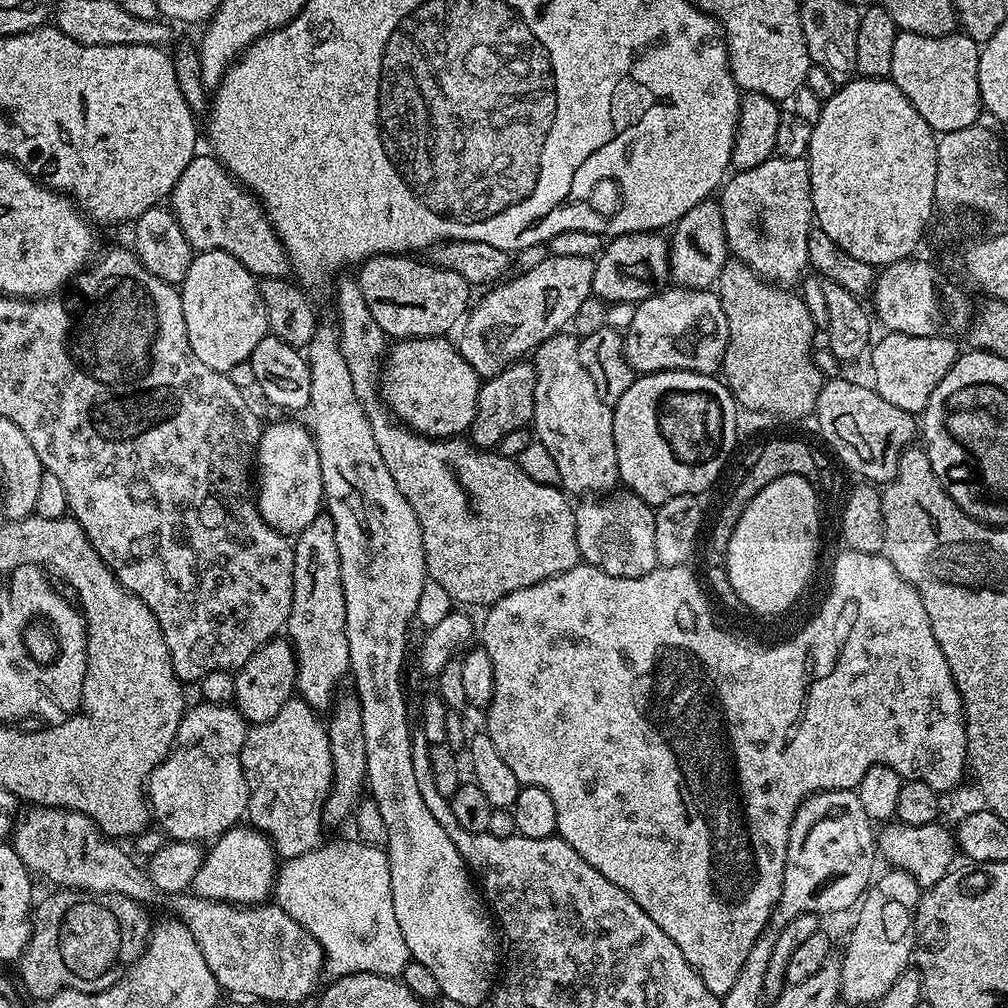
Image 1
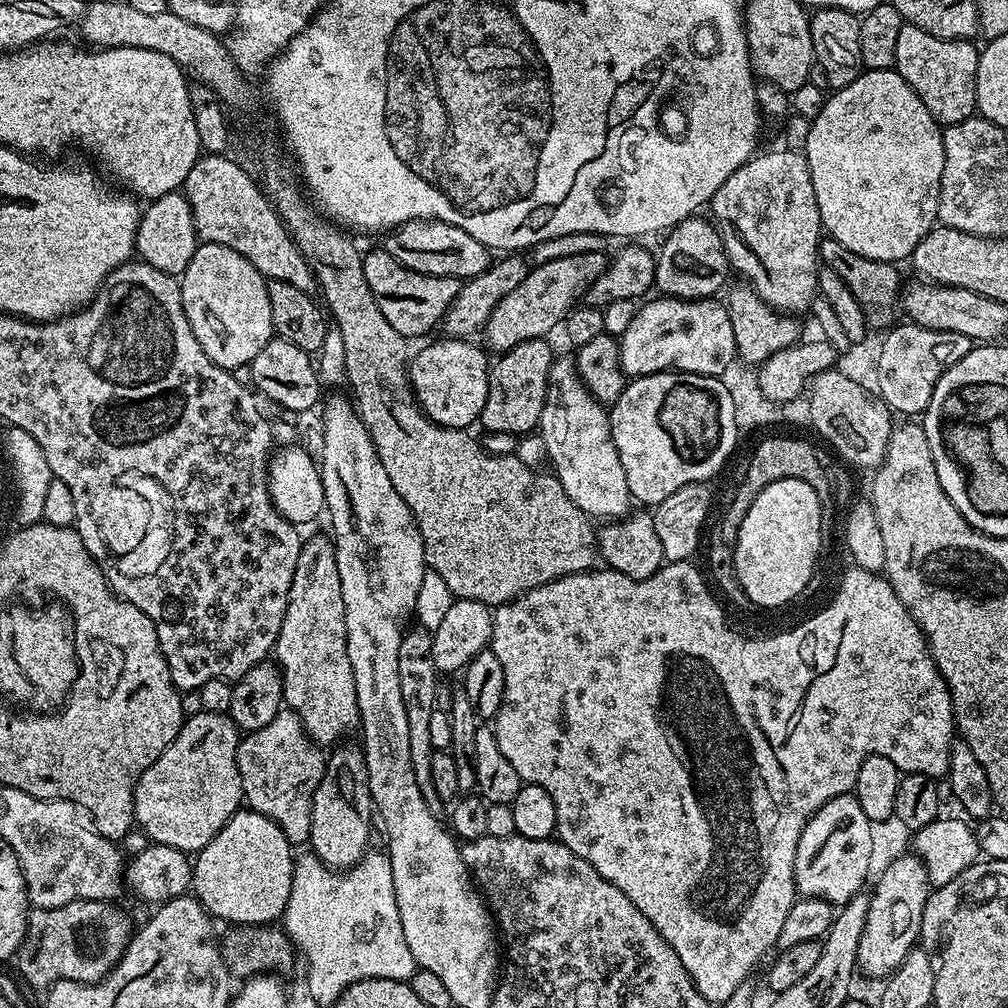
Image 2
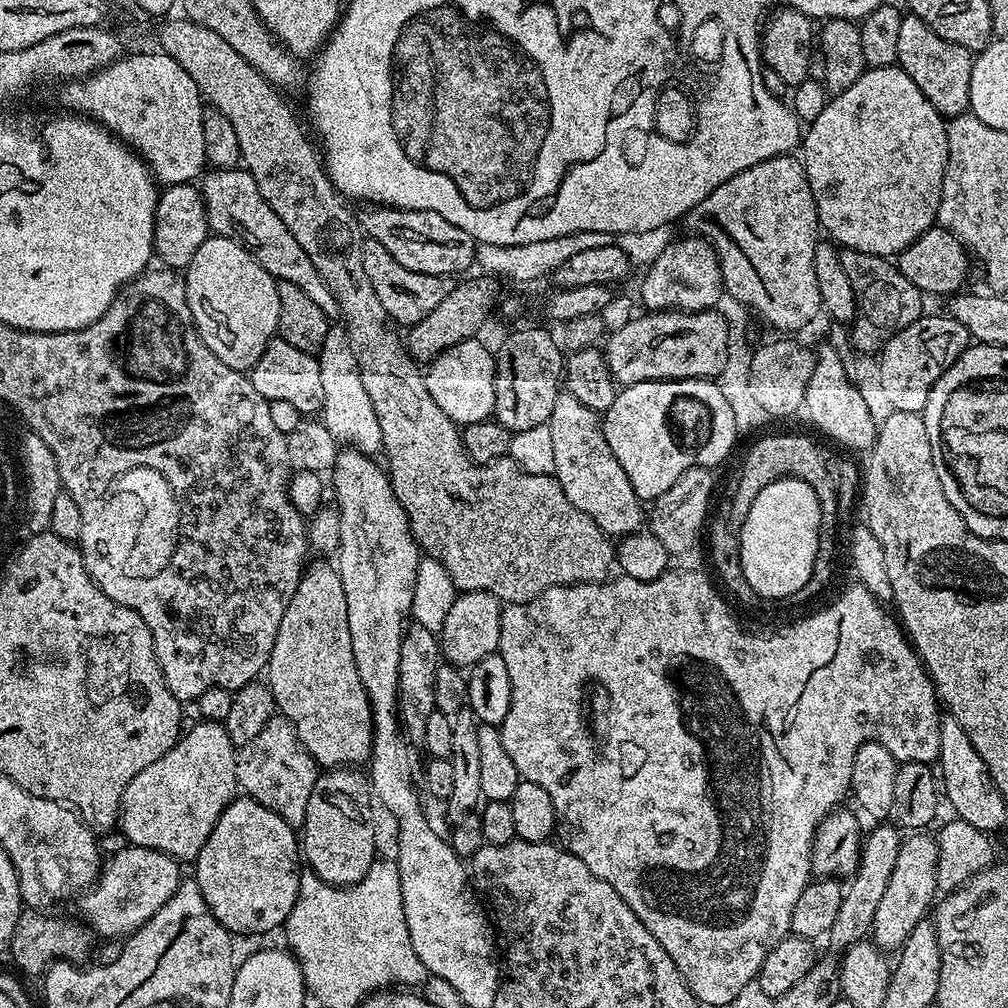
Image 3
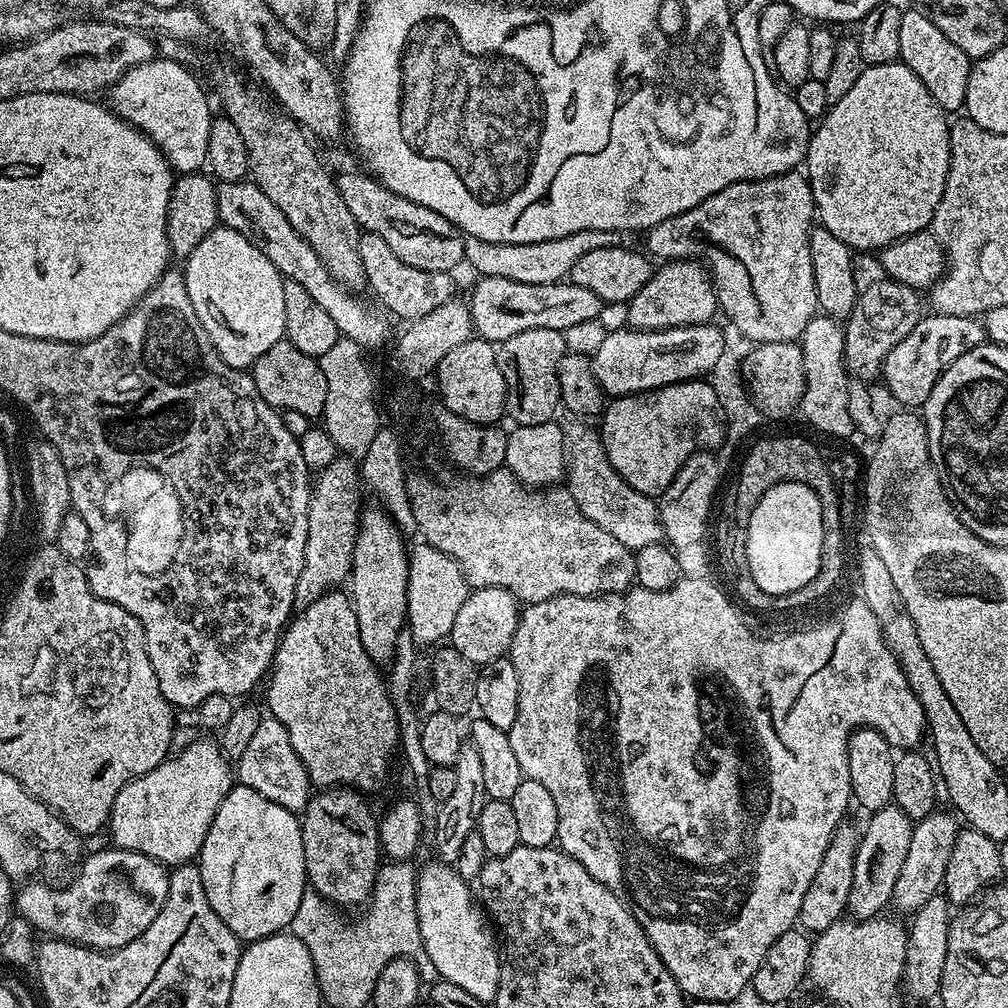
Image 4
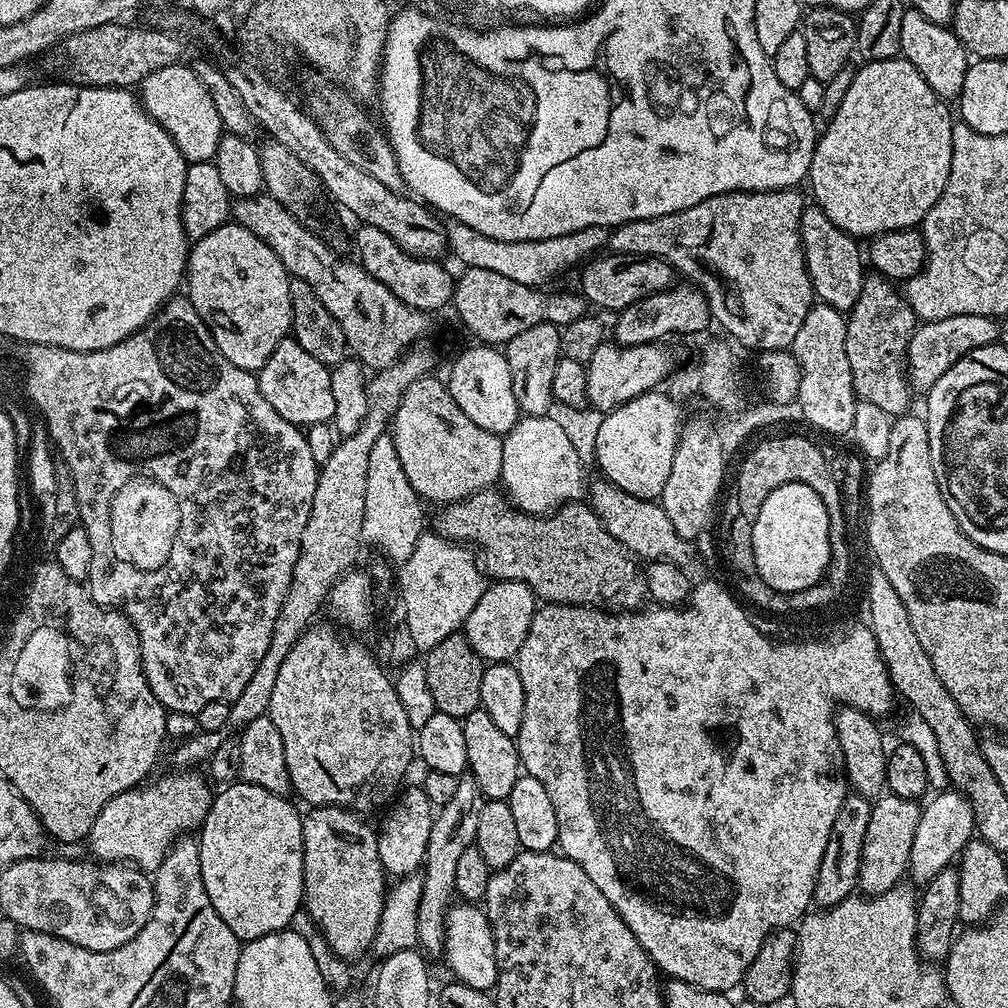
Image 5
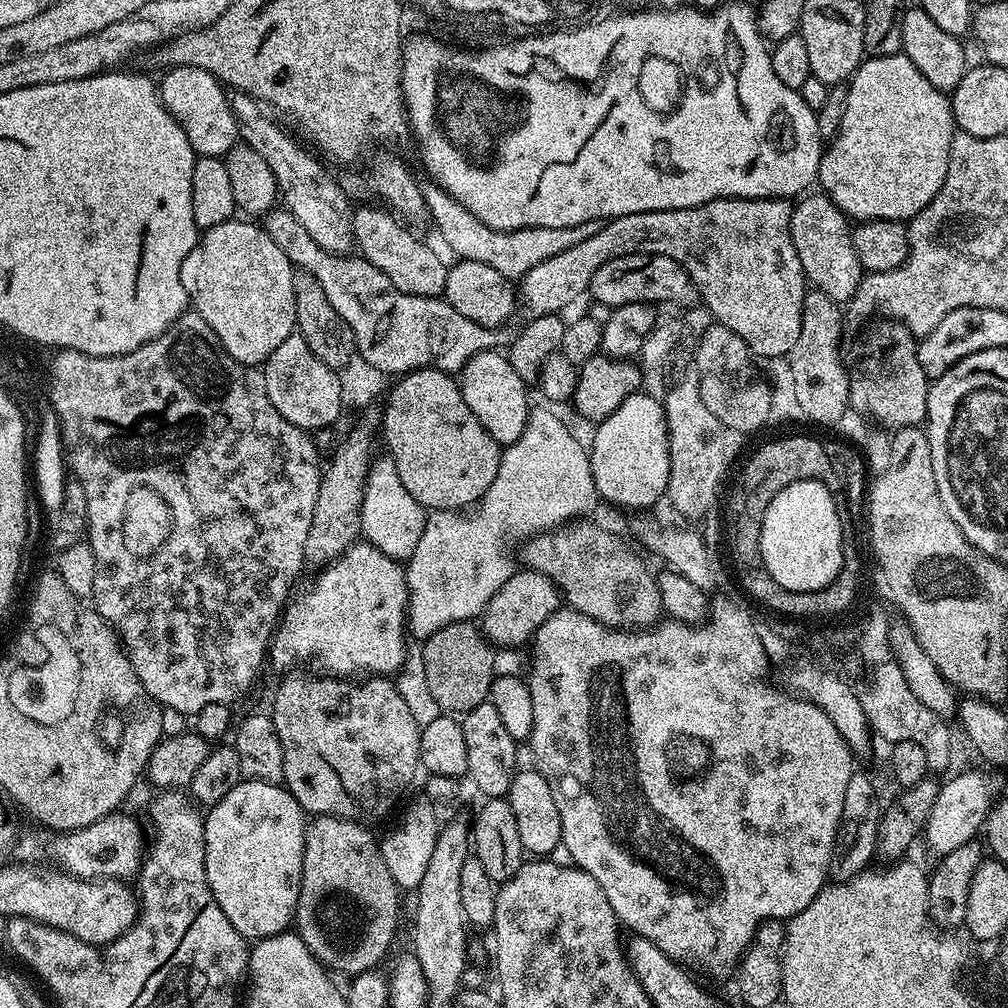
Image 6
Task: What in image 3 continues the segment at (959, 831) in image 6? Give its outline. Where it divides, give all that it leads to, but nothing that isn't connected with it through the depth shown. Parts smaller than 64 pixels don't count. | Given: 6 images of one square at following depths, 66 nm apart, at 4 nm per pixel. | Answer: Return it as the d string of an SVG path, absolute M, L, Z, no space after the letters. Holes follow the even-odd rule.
M912 834L903 841L898 852L898 862L894 862L894 874L890 874L890 883L882 894L882 902L874 912L871 939L881 950L899 950L906 942L910 930L929 915L938 896L940 878L940 849L937 841L928 834ZM936 896L936 897L935 897ZM933 899L933 900L932 900ZM929 907L929 908L928 908Z

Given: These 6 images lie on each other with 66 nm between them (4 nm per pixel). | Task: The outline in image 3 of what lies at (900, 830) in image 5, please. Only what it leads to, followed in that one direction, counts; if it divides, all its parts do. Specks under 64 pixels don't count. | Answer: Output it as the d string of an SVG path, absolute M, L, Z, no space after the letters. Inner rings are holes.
M884 822L876 826L869 836L867 833L863 837L860 865L847 881L842 907L838 909L838 918L834 918L834 926L830 933L831 939L836 939L841 946L861 943L871 933L874 912L882 902L882 894L890 883L890 874L894 874L894 862L898 862L898 852L902 843L902 836L899 834L901 835L891 823Z

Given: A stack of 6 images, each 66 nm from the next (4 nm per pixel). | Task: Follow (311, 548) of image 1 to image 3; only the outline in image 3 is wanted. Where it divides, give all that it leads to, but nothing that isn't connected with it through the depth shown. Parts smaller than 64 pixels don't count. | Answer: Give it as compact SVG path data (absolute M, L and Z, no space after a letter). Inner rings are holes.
M324 558L316 559L301 572L298 586L286 606L286 614L282 614L282 622L278 622L278 638L274 638L274 650L270 650L266 683L272 692L277 713L294 726L302 746L321 769L360 766L372 755L372 707L354 662L342 578L335 563L327 564Z

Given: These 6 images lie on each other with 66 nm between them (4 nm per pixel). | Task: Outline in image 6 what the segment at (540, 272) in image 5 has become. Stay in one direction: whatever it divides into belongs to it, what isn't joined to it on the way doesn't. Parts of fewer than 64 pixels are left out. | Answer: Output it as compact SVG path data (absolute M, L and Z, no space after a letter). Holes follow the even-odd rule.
M428 182L423 185L422 198L426 198L426 206L432 215L431 223L434 228L436 224L445 246L453 252L453 257L470 262L482 262L513 282L523 280L526 274L530 274L530 270L534 270L534 266L541 265L548 258L554 258L556 254L562 254L562 250L570 250L570 246L578 246L578 242L594 238L594 234L598 234L598 230L602 230L605 223L602 220L591 220L578 226L544 226L503 232L494 230L478 218L474 218L474 214L470 214L464 206L434 183Z

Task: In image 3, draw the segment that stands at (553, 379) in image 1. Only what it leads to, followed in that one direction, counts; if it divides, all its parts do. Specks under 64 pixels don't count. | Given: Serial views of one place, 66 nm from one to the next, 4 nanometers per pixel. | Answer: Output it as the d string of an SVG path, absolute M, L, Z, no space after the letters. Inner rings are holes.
M564 390L554 402L547 425L554 441L554 475L566 498L609 537L623 538L641 531L640 523L646 520L645 505L634 494L626 470L618 466L610 442L606 442L601 413L582 406L574 394Z

